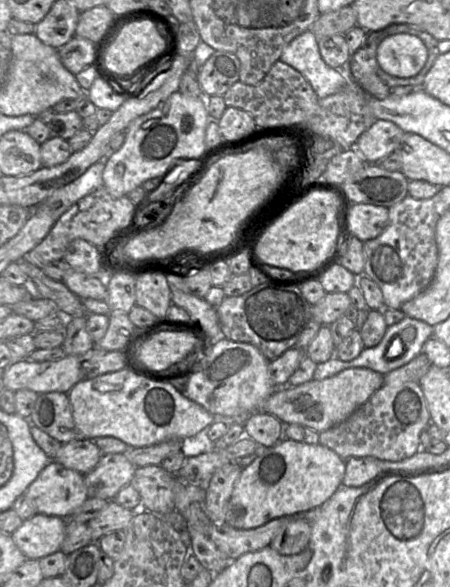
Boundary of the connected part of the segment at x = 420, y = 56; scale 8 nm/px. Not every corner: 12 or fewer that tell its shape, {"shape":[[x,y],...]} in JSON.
{"shape":[[397,33],[380,42],[376,57],[387,74],[409,78],[428,50],[419,37]]}

